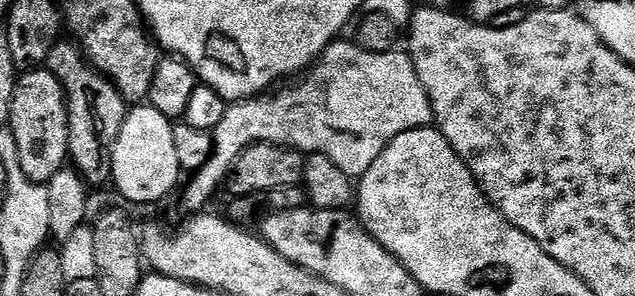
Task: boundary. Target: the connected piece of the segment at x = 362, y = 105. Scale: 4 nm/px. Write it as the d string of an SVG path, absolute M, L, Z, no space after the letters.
M335 40L303 76L277 89L226 105L223 120L211 131L213 151L209 159L185 186L185 206L189 212L201 212L208 207L205 205L216 196L217 189L226 185L235 160L257 142L286 146L306 156L322 154L339 164L347 177L357 180L379 160L379 152L395 136L433 122L427 92L408 53L400 49L376 54Z

